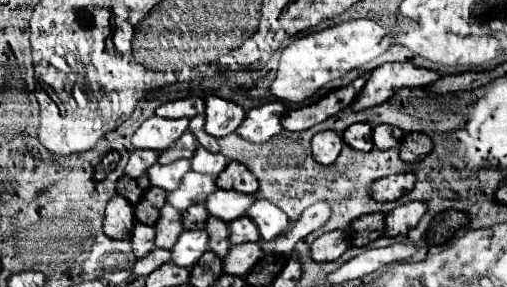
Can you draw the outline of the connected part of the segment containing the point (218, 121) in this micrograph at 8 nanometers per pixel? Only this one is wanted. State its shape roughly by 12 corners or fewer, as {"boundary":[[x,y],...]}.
{"boundary":[[206,96],[204,130],[222,138],[244,120],[244,108]]}

